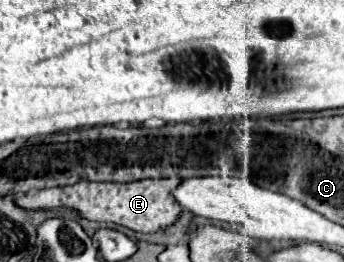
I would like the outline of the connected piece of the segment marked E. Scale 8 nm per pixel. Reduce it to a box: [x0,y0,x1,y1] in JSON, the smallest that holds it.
[16,179,184,233]

